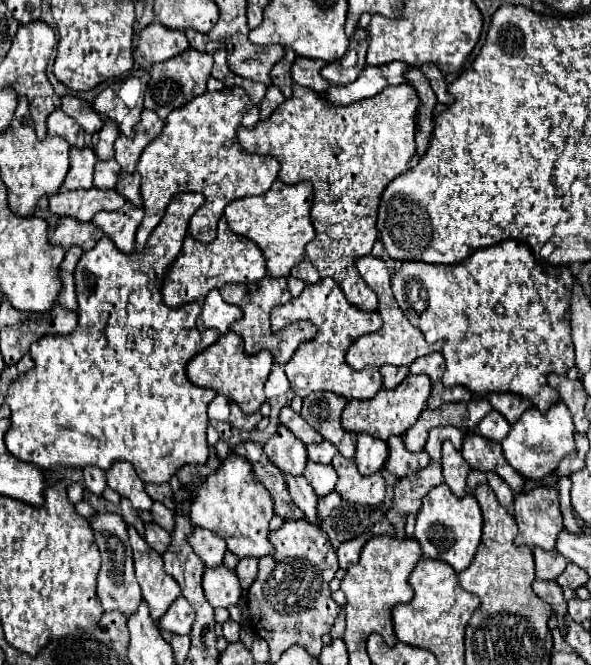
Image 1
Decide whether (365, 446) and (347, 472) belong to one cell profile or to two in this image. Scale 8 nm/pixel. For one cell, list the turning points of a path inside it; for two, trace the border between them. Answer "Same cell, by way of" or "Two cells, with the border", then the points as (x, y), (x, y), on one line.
Two cells, with the border (354, 459), (362, 476), (381, 472)

